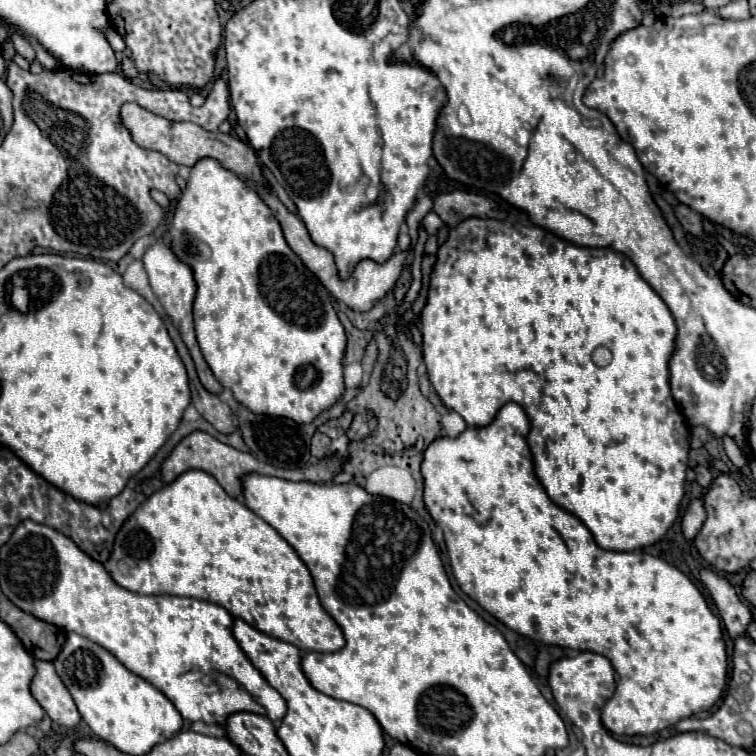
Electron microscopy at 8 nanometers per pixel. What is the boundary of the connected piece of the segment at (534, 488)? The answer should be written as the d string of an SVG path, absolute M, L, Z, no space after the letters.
M508 402L506 406L500 408L494 422L488 424L486 428L468 428L458 438L438 438L424 452L424 462L422 462L424 502L426 502L426 508L430 510L434 522L444 530L444 540L446 540L448 554L450 554L450 566L452 566L454 578L460 584L462 592L466 592L472 600L476 600L486 612L496 616L508 628L512 628L512 630L516 630L516 632L520 632L532 640L562 646L562 648L572 648L572 650L580 650L580 652L588 650L588 652L596 652L600 656L606 656L620 676L614 696L602 708L602 722L614 734L646 736L646 734L654 734L654 732L660 732L664 728L670 728L676 722L690 718L698 712L710 710L726 690L728 656L726 656L726 642L724 642L720 620L708 608L702 592L692 584L692 580L686 574L682 574L678 568L674 568L672 564L668 564L662 558L656 558L656 556L644 554L644 552L602 550L594 542L590 530L574 514L556 506L548 498L546 490L542 488L540 480L534 474L534 460L532 460L532 452L530 452L528 442L526 442L528 432L530 432L530 418L526 416L524 408L514 404L514 402Z

